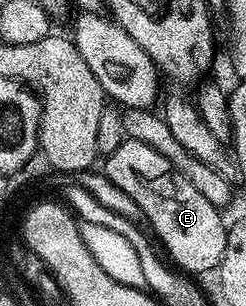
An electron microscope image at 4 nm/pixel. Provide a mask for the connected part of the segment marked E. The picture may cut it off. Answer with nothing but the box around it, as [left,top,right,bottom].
[104,139,227,274]

